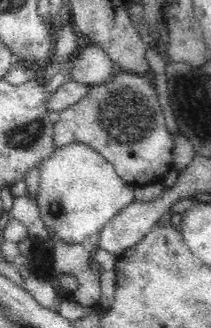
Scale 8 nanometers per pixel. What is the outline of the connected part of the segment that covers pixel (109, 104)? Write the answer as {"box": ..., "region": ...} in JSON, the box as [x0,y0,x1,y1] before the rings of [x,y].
{"box":[54,72,174,188],"region":[[[118,72],[110,76],[104,84],[90,86],[94,88],[88,98],[84,98],[80,104],[60,110],[60,120],[54,124],[54,144],[58,148],[68,146],[68,144],[86,144],[98,154],[102,154],[114,168],[116,174],[132,188],[144,188],[156,182],[164,180],[164,174],[174,170],[174,160],[172,160],[172,148],[174,148],[174,134],[166,128],[164,114],[160,108],[158,94],[152,90],[148,80],[144,76],[132,76],[126,72]]]}

